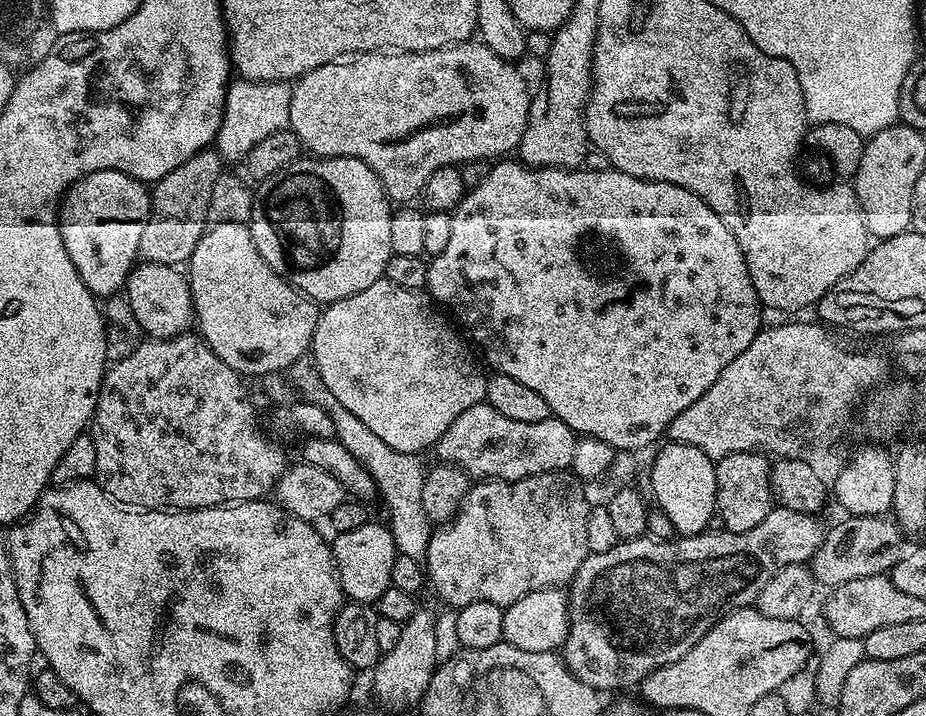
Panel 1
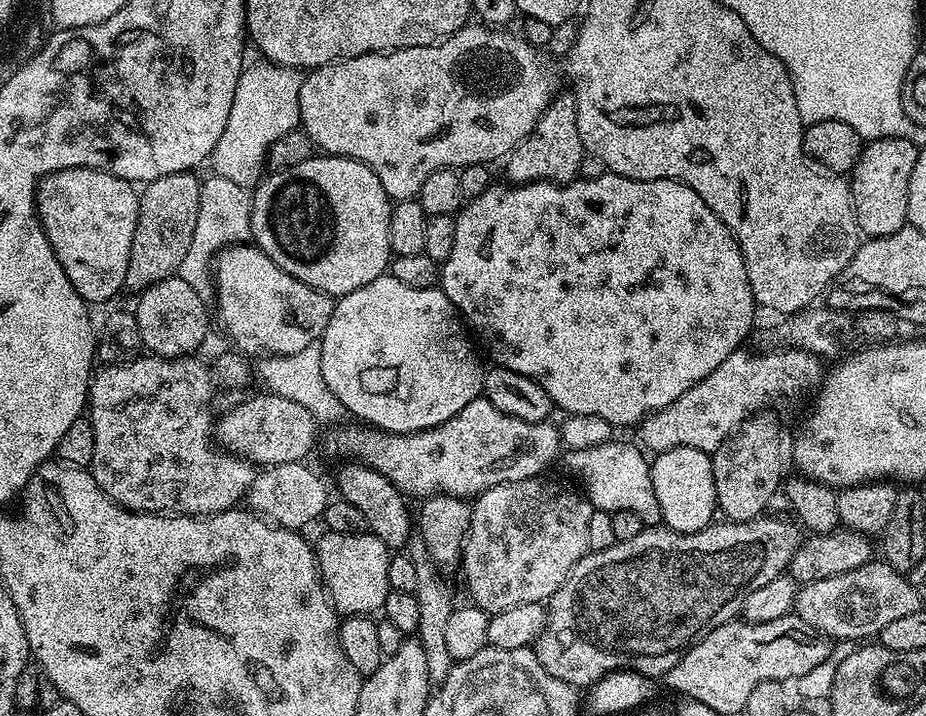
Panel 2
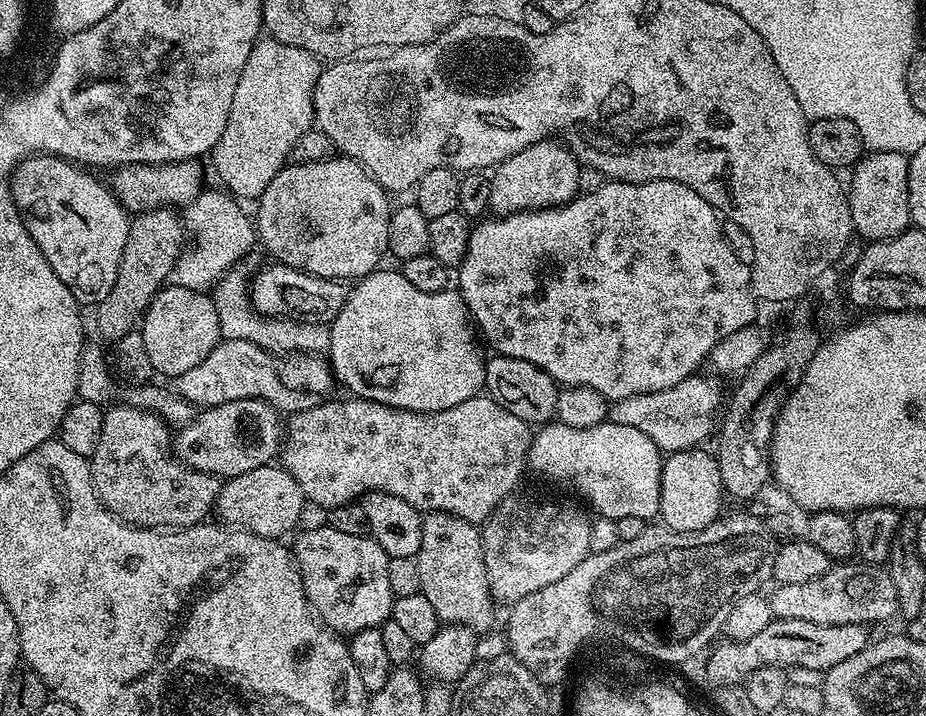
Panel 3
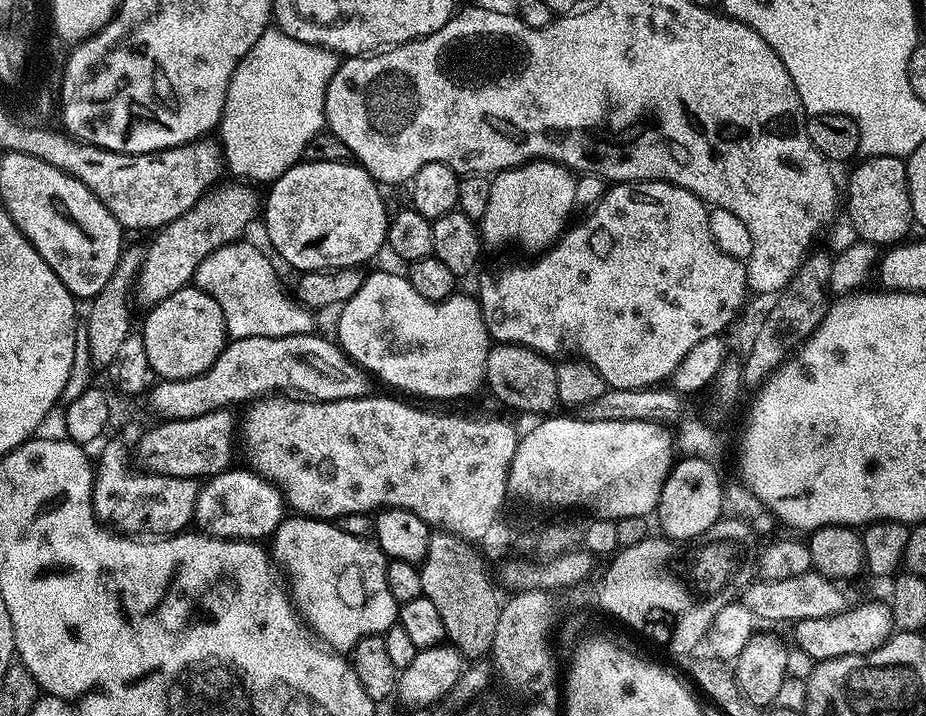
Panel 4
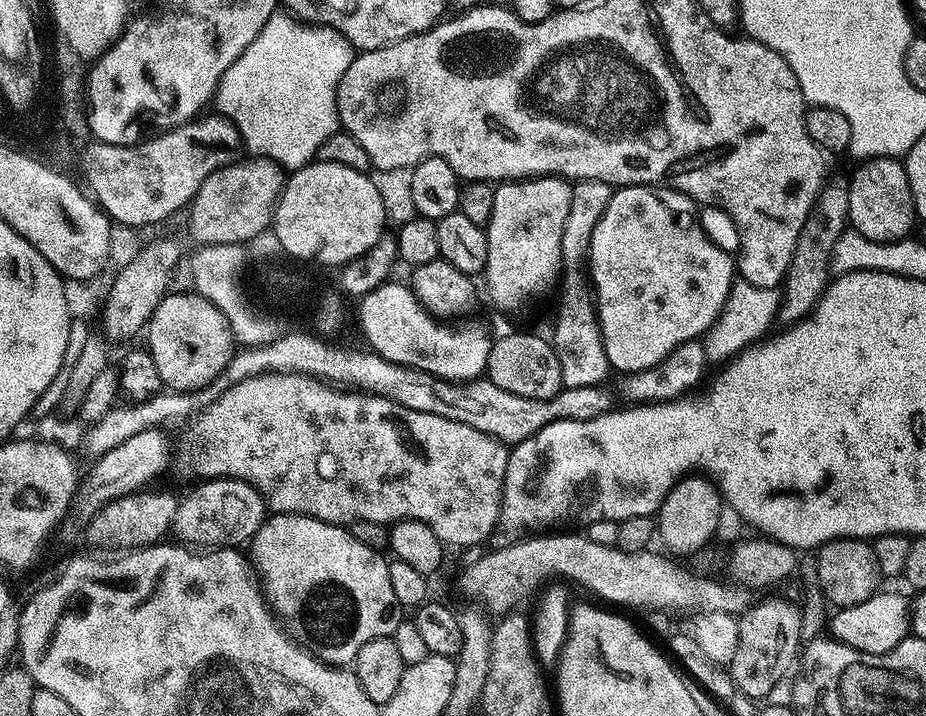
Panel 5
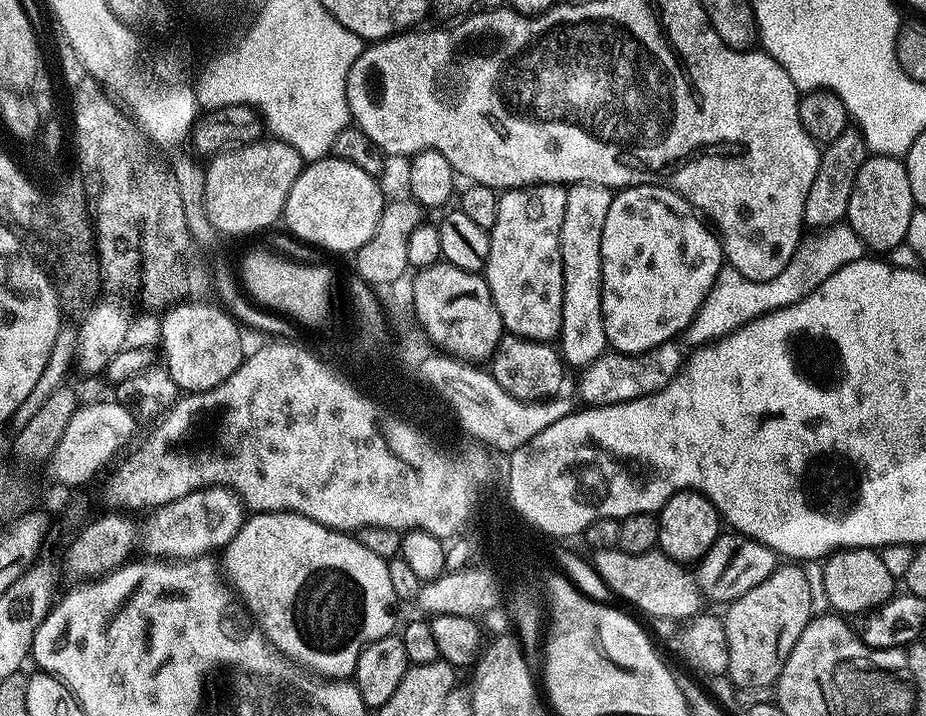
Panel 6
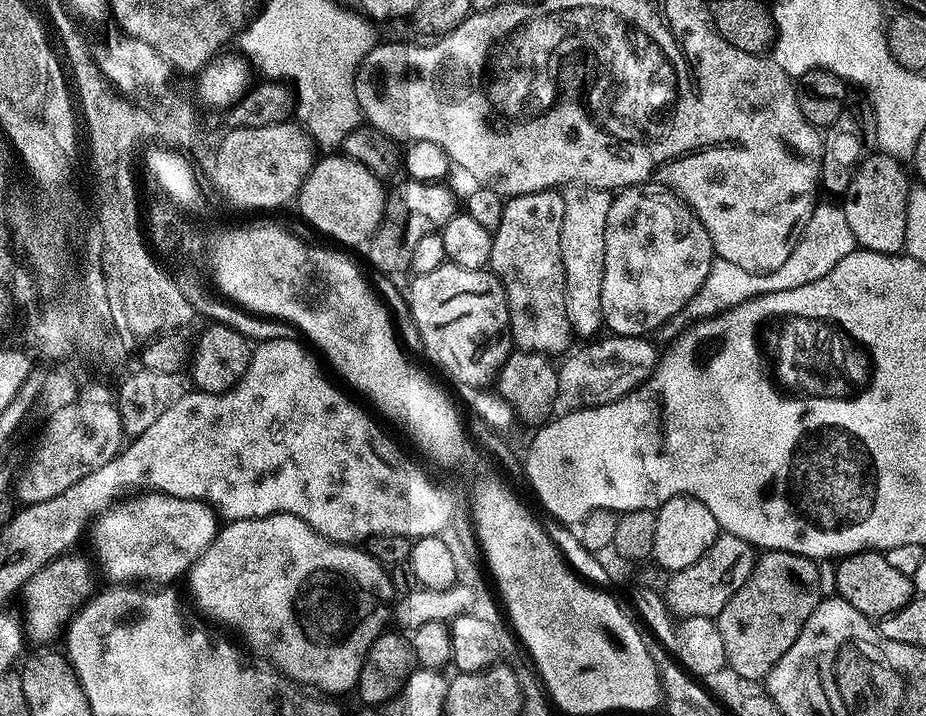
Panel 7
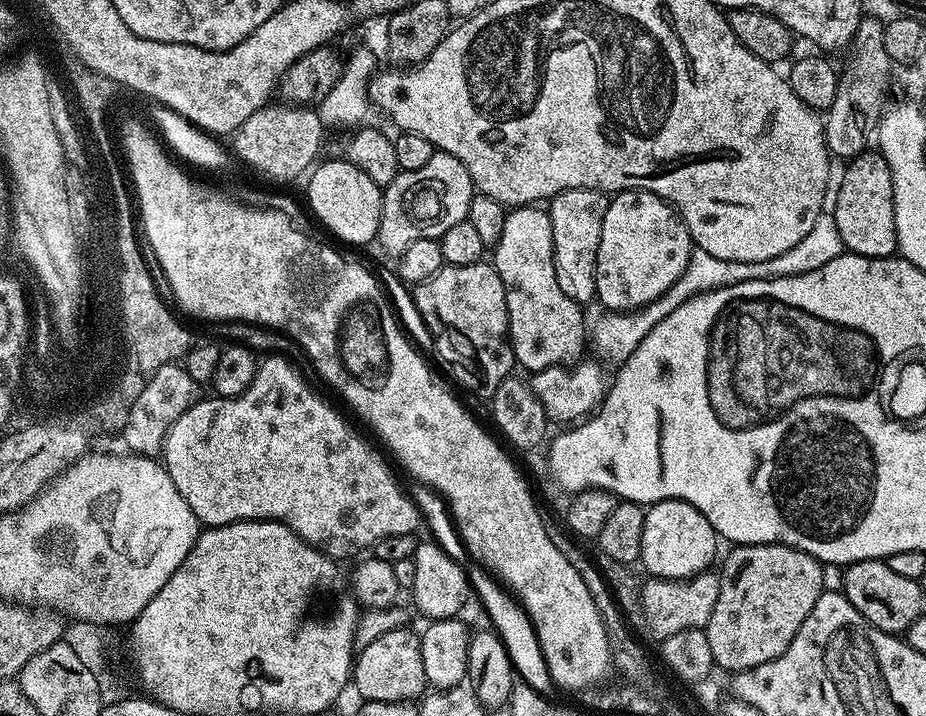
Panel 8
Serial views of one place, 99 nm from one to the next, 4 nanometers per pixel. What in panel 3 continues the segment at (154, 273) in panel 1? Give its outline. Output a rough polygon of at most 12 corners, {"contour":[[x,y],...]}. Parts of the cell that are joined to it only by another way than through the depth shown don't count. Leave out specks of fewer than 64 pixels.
{"contour":[[162,287],[142,317],[153,369],[194,370],[222,339],[211,295]]}

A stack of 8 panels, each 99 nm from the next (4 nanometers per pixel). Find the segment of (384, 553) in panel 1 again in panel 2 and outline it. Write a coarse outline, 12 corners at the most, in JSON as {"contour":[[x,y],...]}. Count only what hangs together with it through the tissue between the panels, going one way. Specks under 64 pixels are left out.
{"contour":[[325,531],[316,567],[337,613],[367,616],[389,594],[390,550],[368,532]]}

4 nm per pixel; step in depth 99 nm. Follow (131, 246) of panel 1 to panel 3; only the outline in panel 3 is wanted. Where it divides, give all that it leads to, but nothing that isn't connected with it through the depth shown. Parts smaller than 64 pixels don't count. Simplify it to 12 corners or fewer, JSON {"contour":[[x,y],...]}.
{"contour":[[30,156],[12,197],[54,274],[97,306],[130,216],[111,187]]}

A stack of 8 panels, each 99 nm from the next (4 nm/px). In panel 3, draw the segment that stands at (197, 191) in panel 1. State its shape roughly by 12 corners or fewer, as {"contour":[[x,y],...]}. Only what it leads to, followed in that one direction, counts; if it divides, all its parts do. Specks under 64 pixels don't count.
{"contour":[[173,209],[129,221],[118,277],[94,310],[108,342],[133,331],[184,248]]}

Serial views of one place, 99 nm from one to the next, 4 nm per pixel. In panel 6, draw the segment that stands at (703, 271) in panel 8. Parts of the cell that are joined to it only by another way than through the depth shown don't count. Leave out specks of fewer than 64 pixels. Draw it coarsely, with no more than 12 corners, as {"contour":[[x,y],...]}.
{"contour":[[847,222],[801,239],[782,274],[721,268],[686,329],[692,346],[806,298],[865,259]]}

